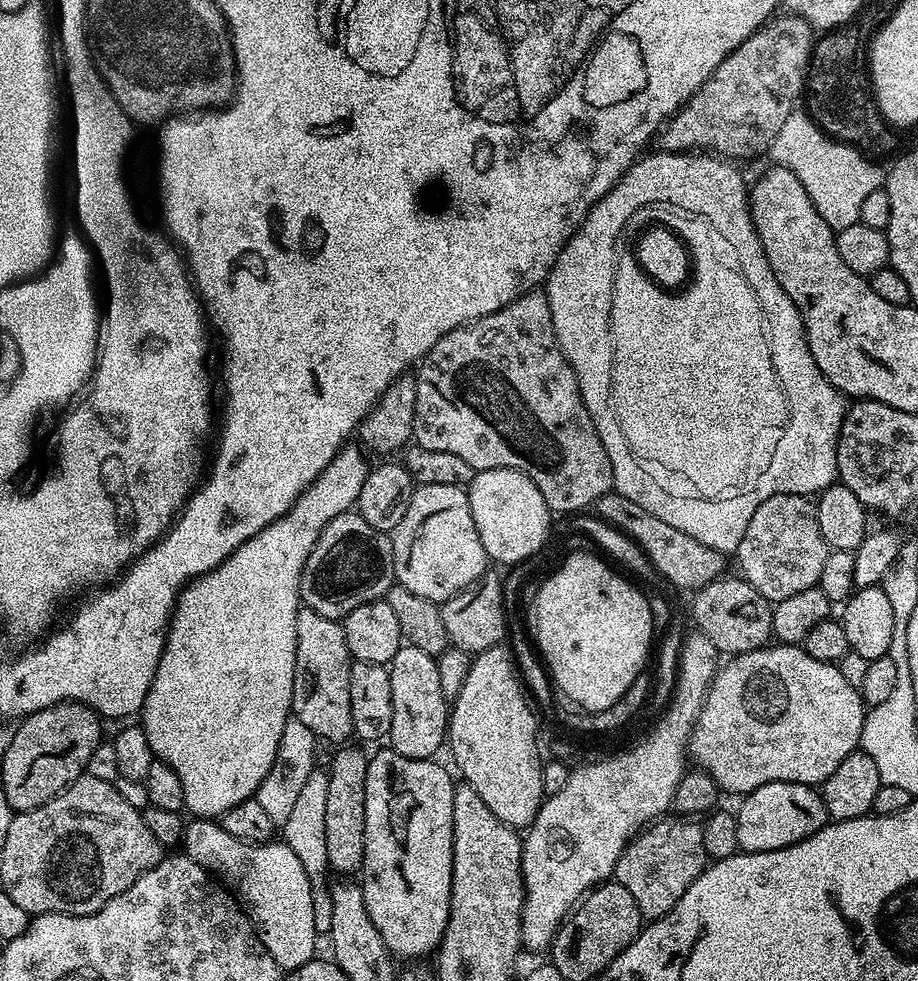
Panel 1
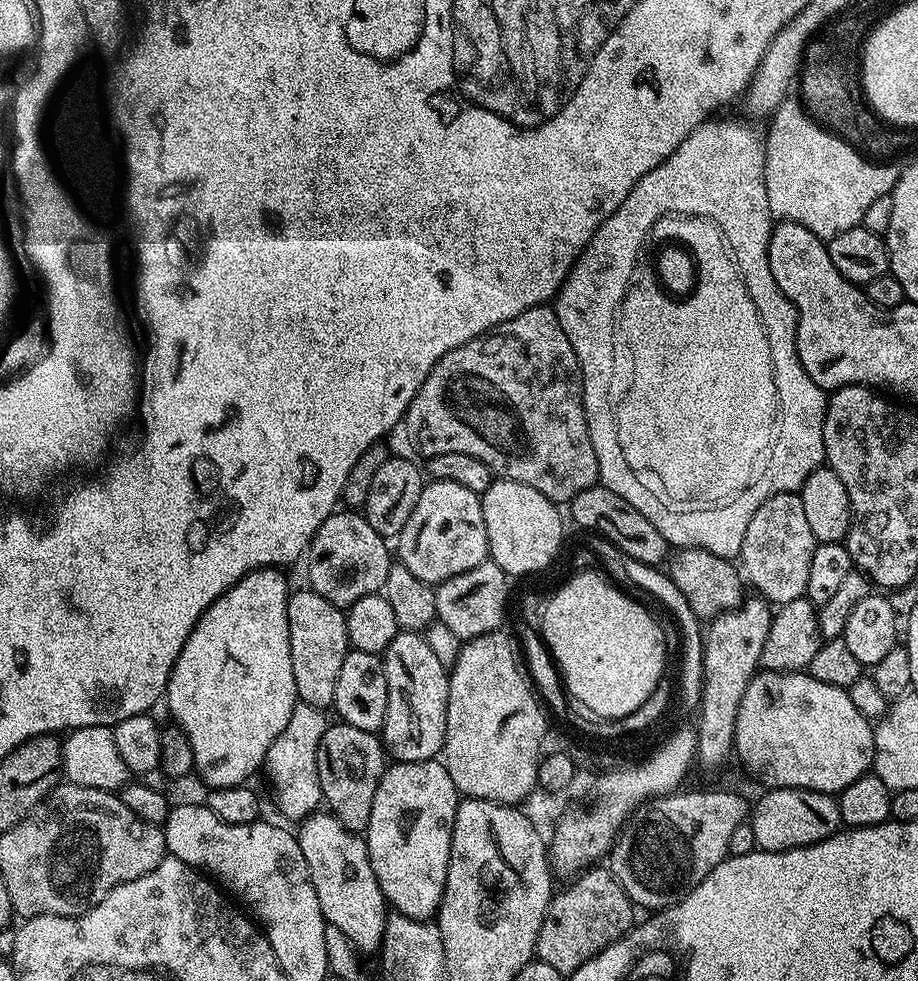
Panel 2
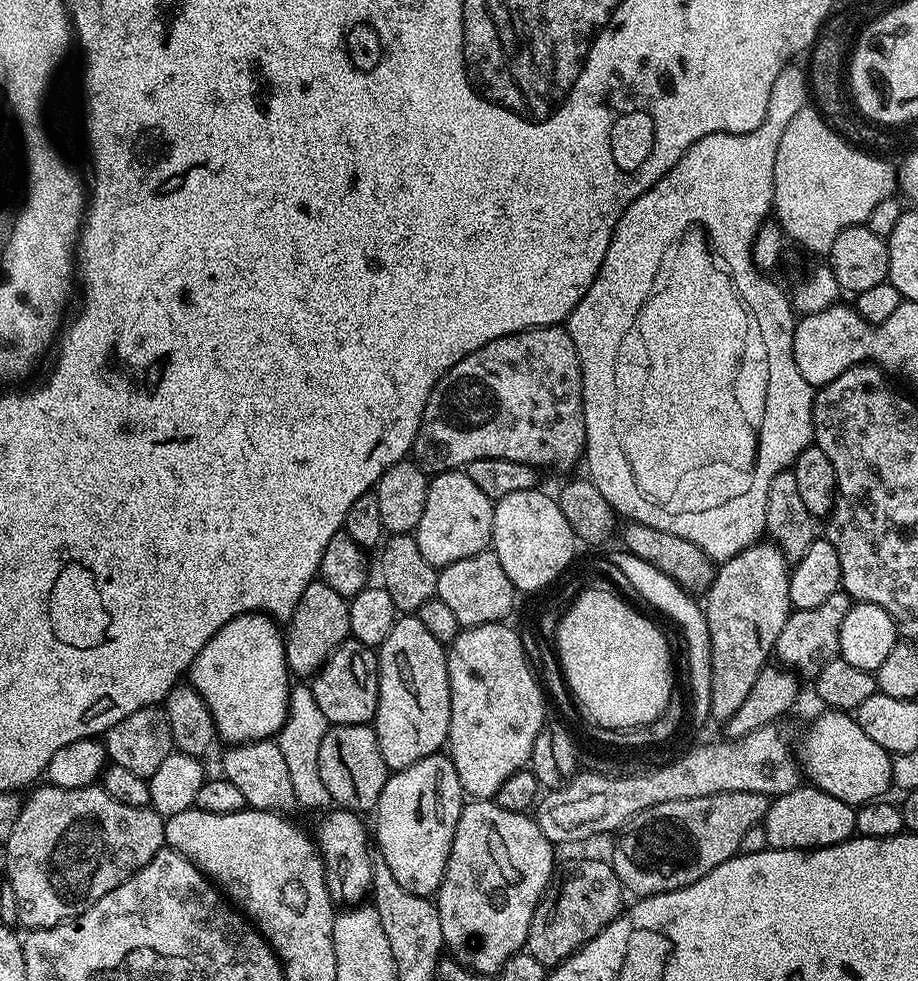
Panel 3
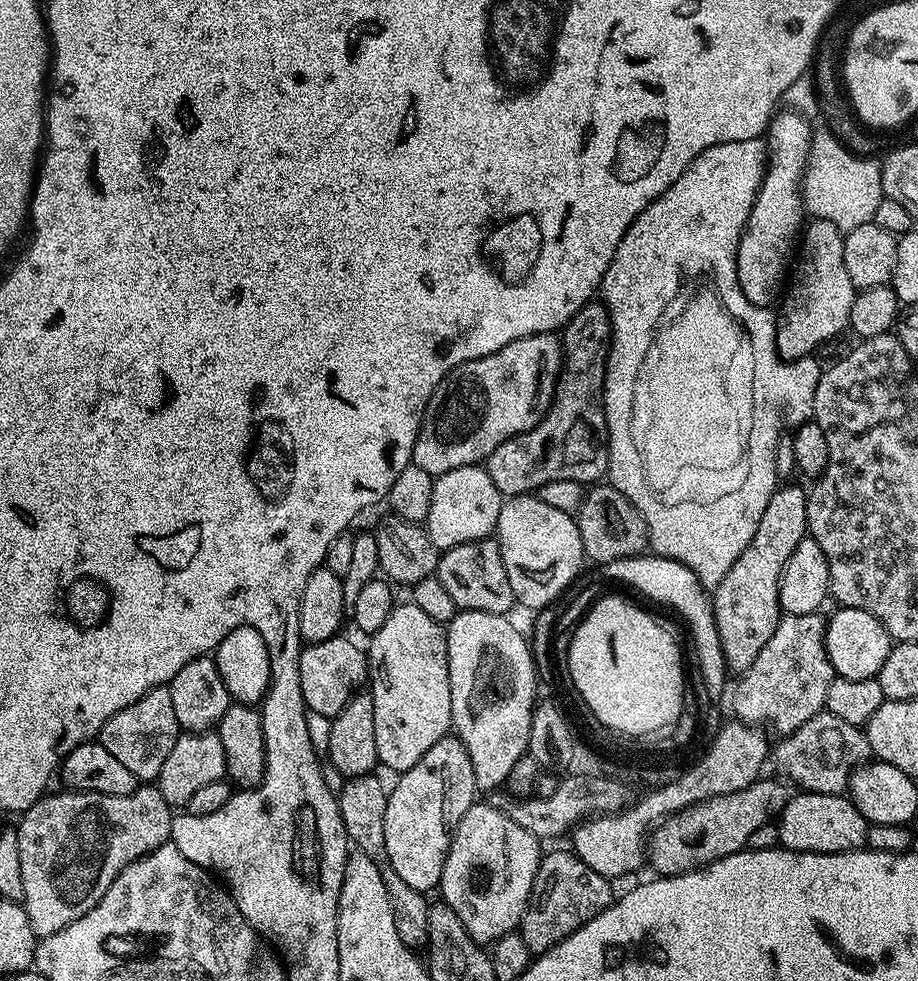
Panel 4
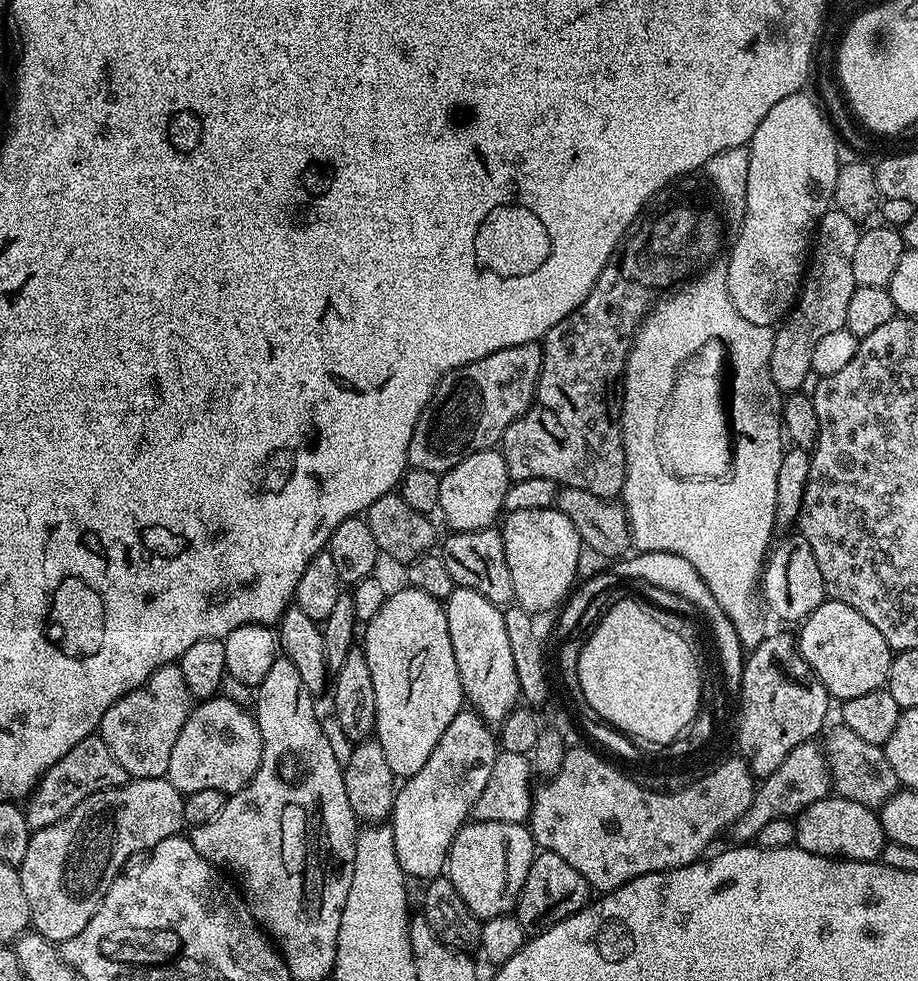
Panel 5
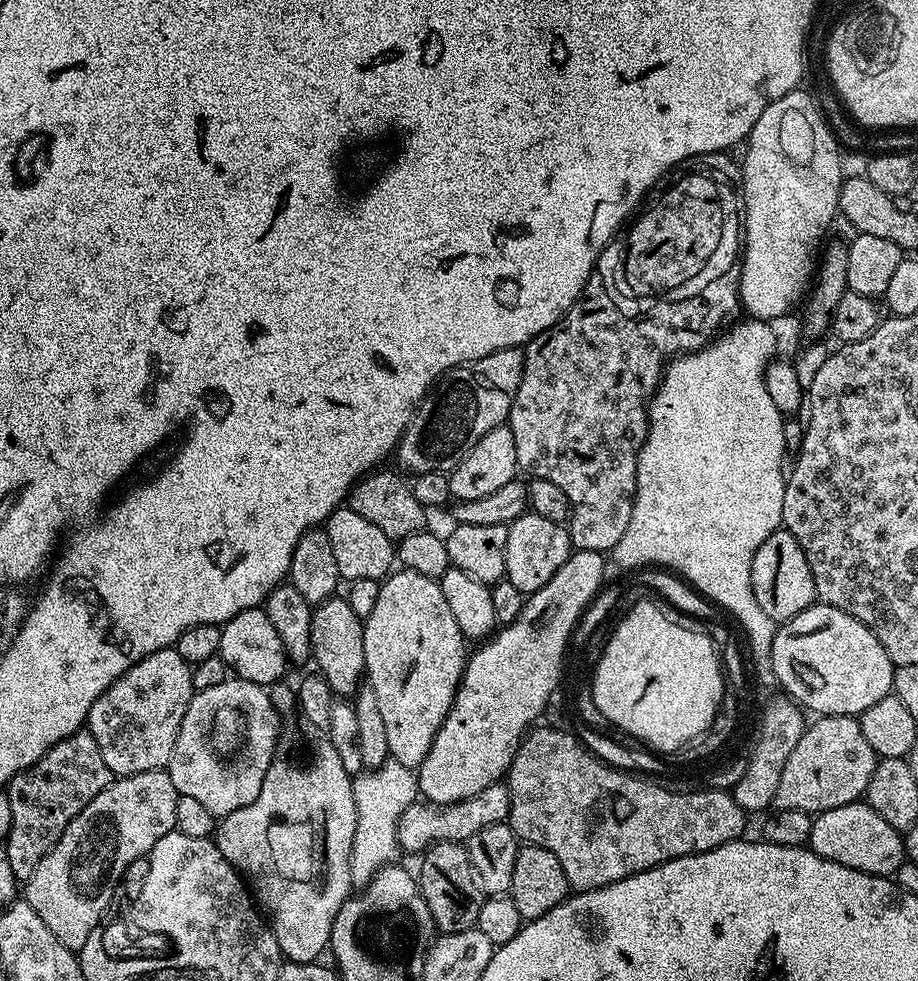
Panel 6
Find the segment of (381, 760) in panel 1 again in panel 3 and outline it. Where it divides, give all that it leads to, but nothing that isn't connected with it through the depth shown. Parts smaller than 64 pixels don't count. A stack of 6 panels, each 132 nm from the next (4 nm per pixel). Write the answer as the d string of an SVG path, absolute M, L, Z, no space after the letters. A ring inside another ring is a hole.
M446 754L427 756L414 762L414 766L389 775L374 809L374 817L376 816L374 844L378 849L379 859L384 860L386 866L390 866L390 874L394 874L394 879L403 888L426 897L440 891L440 883L454 842L454 830L458 826L460 811L464 809L465 803L466 793L460 784L458 770L454 770L454 762Z

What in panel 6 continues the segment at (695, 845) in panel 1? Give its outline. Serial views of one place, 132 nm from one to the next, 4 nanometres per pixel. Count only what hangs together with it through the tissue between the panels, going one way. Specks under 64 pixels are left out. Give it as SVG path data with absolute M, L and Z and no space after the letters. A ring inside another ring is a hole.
M821 716L805 727L798 746L786 758L778 794L774 794L772 808L825 812L834 806L855 804L867 793L878 763L876 752L866 742L859 719L854 716Z

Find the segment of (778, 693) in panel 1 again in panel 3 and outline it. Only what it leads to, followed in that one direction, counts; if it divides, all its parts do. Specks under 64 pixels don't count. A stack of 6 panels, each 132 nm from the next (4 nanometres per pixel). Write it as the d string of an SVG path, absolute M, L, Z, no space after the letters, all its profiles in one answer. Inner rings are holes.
M824 710L824 713L813 722L810 732L806 736L806 748L800 752L800 760L805 775L810 779L811 787L820 788L826 794L838 798L842 802L859 806L869 804L871 800L881 799L887 788L893 787L892 762L893 757L874 738L866 735L866 730L858 726L855 715L835 710Z

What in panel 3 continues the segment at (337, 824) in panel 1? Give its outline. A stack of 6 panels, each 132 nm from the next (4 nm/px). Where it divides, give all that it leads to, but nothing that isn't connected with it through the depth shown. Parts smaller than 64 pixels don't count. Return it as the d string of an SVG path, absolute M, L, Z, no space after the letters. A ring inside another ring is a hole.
M334 724L318 746L318 774L330 790L332 804L357 814L371 813L386 786L390 770L382 758L375 727L366 724L342 726Z

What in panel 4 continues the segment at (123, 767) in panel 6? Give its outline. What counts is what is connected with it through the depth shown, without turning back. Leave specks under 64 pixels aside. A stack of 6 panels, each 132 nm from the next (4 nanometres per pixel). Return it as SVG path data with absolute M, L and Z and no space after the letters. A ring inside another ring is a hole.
M165 686L151 688L146 694L142 694L142 698L138 698L138 702L115 712L100 728L98 742L102 746L106 746L106 750L110 750L110 754L114 754L114 758L118 758L118 762L123 762L135 774L137 781L156 782L159 781L160 772L166 766L166 758L170 758L170 754L181 735L182 729L178 718L174 715L170 690Z

